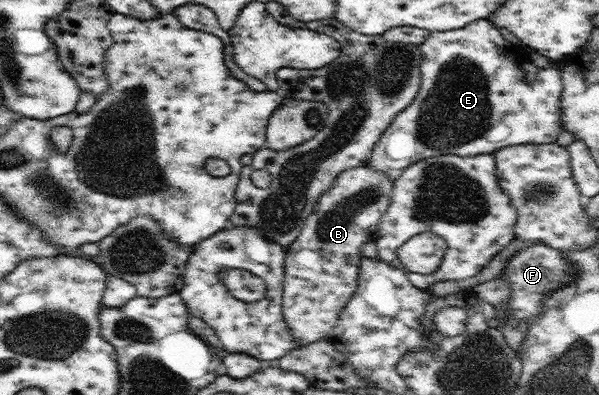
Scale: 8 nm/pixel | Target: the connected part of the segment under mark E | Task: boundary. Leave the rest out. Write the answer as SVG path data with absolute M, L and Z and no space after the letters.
M479 19L450 31L429 32L427 40L419 47L422 55L419 91L381 135L365 163L367 167L383 173L399 173L427 157L493 154L501 147L557 142L564 127L560 104L563 88L558 65L553 63L545 69L535 67L530 58L532 50L509 43L488 19Z

